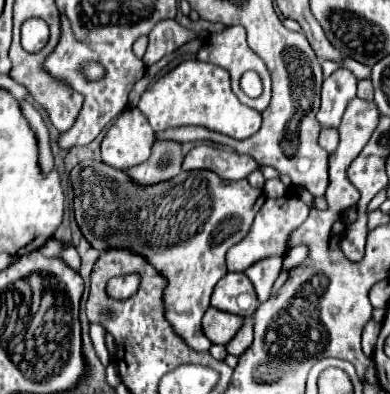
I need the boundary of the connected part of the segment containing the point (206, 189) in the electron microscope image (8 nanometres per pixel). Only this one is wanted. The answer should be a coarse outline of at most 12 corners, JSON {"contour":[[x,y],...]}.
{"contour":[[103,161],[69,179],[97,251],[167,281],[191,349],[227,249],[266,201],[247,179],[181,171],[139,185]]}

